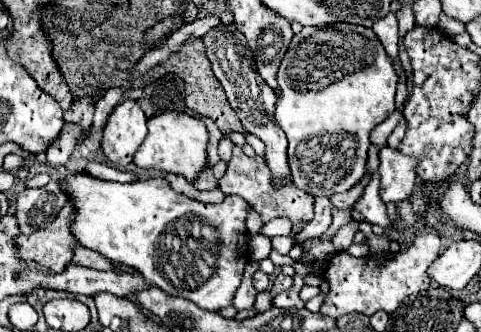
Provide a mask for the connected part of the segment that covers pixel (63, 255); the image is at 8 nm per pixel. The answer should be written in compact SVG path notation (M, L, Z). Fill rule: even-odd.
M68 202L48 228L30 236L18 234L16 244L20 248L20 256L26 262L38 262L44 268L62 272L62 268L72 260L74 248L80 244L76 236L72 236L74 216L76 210L72 208L72 202Z

